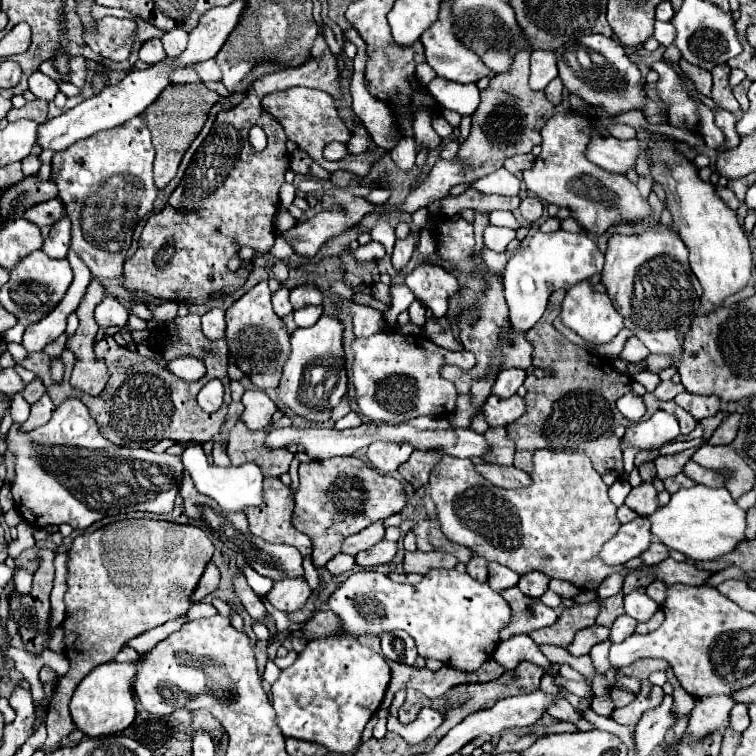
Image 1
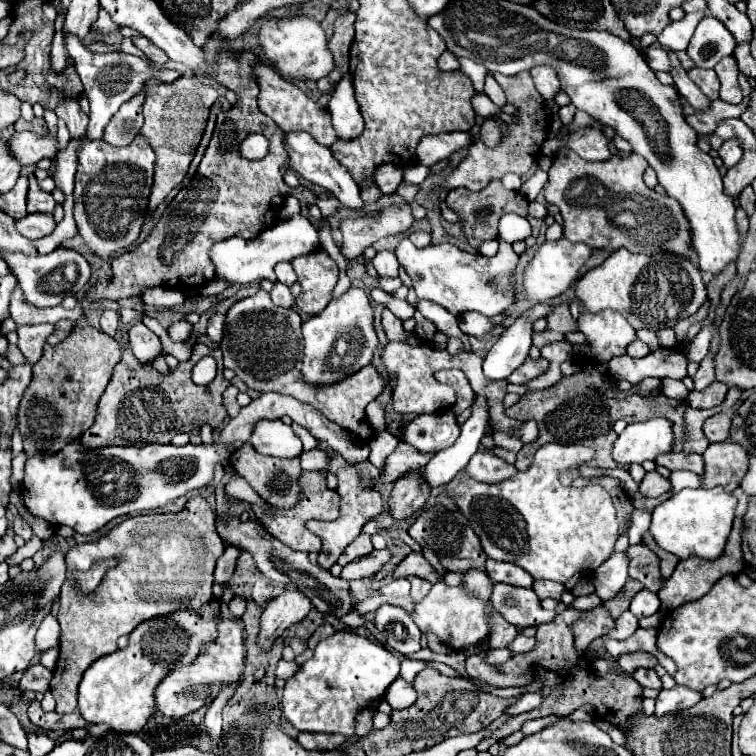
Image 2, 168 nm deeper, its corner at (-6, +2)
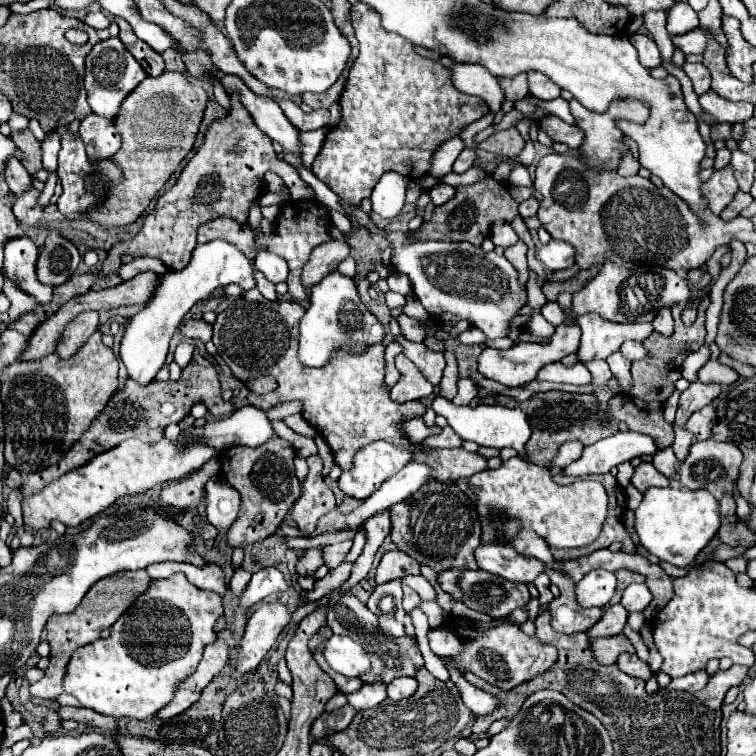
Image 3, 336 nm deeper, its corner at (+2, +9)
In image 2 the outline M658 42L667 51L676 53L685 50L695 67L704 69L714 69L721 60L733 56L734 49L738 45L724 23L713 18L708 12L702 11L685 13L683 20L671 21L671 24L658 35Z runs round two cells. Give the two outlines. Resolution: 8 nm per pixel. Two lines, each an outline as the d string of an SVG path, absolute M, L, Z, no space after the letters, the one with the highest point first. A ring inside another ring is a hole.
M702 11L685 13L683 20L671 21L671 24L668 24L658 35L659 45L674 53L686 50L694 35L696 25L705 14L706 12Z
M706 12L685 51L695 67L714 69L721 60L733 56L737 45L728 27Z

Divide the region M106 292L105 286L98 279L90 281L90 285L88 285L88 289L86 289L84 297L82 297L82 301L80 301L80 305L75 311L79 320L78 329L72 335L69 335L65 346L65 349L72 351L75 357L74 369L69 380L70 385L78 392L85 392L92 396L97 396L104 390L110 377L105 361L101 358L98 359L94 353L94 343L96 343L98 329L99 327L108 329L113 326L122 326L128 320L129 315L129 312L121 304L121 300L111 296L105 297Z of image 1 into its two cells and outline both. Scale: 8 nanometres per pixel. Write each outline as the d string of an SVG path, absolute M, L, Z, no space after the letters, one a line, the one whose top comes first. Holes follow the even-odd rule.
M98 279L90 281L90 285L88 285L88 289L86 289L84 297L82 297L82 301L80 301L80 305L75 311L79 320L78 329L72 335L69 335L65 346L65 349L72 351L75 357L74 369L71 372L72 375L69 380L70 385L74 389L77 389L78 392L85 392L92 396L97 396L97 394L100 394L104 390L110 377L105 361L101 358L98 359L94 353L94 343L96 343L96 334L99 329L94 319L94 311L96 306L102 302L106 292L105 286Z
M104 297L96 306L94 319L100 328L108 329L113 326L122 326L128 320L129 312L126 311L121 300L113 297Z

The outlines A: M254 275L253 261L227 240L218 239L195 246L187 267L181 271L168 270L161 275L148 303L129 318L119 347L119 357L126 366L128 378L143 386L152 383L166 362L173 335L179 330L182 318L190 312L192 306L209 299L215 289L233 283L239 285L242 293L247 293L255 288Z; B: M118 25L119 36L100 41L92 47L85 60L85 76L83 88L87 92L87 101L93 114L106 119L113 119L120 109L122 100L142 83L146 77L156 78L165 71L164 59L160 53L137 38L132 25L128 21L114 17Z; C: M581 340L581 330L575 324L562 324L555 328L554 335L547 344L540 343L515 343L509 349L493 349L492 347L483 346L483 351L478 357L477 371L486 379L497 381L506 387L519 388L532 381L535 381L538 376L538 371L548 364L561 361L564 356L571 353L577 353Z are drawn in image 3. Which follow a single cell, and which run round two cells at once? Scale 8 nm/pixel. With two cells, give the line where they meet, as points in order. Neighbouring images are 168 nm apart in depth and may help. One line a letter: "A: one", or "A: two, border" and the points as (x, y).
A: one
B: two, border (119, 36), (123, 46), (147, 75)
C: one

